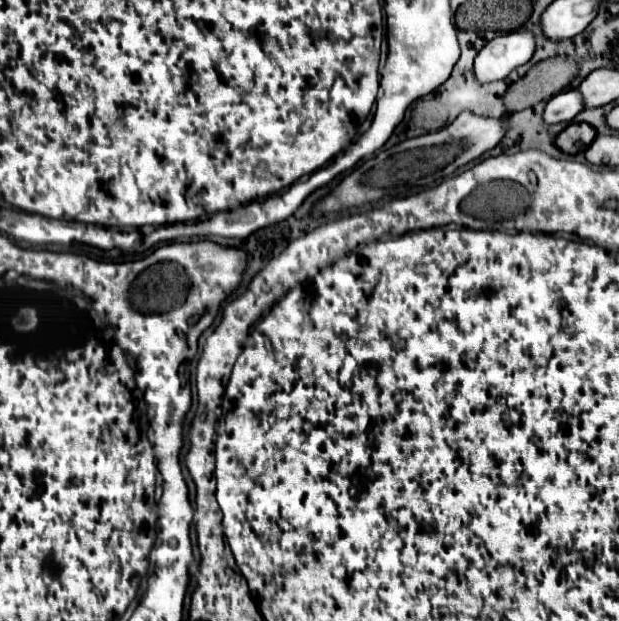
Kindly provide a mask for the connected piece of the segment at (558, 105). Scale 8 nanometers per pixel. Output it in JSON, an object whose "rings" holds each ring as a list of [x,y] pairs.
{"rings":[[[568,90],[552,96],[544,108],[544,124],[558,124],[558,122],[570,122],[574,116],[582,110],[582,96],[578,96],[578,90]]]}

